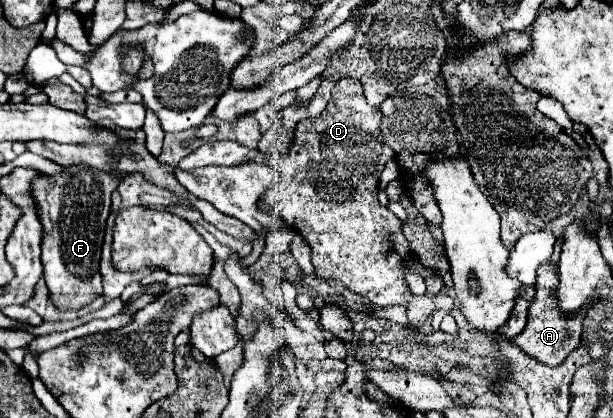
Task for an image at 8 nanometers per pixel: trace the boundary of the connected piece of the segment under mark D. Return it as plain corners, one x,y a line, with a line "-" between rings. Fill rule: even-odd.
345,78
335,84
327,108
319,116
307,118
295,128
295,144
289,156
281,160
275,170
275,174
281,176
281,190
285,192
285,200
281,200
281,220
301,234
311,246
311,264
315,266
315,272
323,278
339,280
345,288
369,298
371,302
391,306
413,300
405,282
407,268
415,270
423,278
437,276
435,270
423,268
419,262
411,260
409,242
401,232
401,220
377,200
381,170
393,156
395,152
381,136
381,112
367,104
359,80

